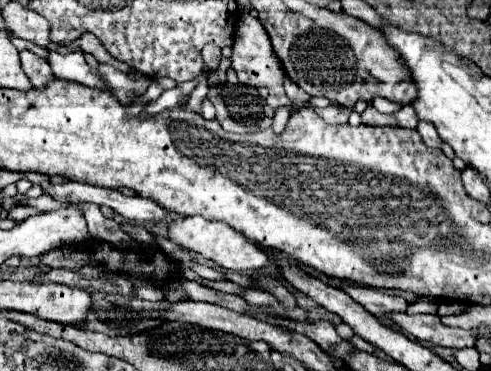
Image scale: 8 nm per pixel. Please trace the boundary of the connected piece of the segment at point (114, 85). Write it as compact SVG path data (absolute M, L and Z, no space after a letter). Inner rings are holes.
M99 64L98 70L100 76L108 82L108 86L112 90L116 90L114 94L120 100L120 104L124 104L124 106L130 104L136 96L144 94L146 88L148 88L148 84L150 84L150 80L146 76L140 76L140 78L132 80L128 74L121 73L110 65Z

